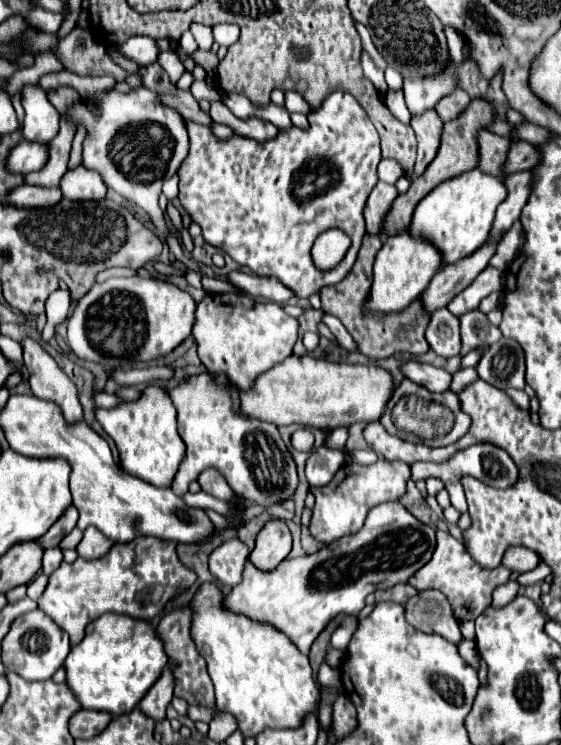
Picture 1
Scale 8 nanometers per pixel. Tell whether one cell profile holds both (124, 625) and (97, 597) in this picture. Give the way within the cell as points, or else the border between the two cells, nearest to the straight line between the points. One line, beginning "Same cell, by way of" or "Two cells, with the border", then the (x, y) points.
Two cells, with the border (72, 646), (79, 644), (84, 639), (86, 626), (90, 622), (97, 620), (100, 616), (107, 613), (123, 614), (150, 622)

